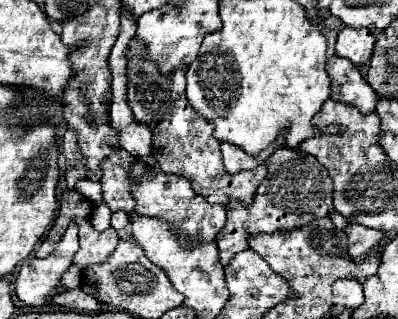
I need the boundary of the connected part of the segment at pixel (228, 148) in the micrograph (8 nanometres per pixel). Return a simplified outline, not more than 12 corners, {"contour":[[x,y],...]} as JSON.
{"contour":[[222,142],[224,168],[230,174],[252,170],[260,158]]}

